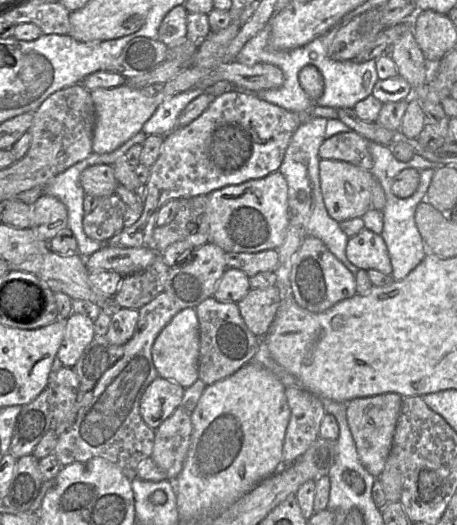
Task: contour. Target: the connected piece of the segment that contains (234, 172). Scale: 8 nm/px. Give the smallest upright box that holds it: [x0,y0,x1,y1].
[107,91,310,248]

